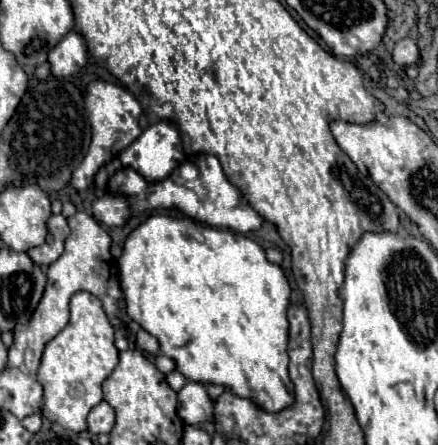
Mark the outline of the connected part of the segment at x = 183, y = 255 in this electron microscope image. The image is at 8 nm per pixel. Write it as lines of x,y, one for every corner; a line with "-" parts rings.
149,216
141,226
137,226
123,246
123,256
119,258
119,276
121,276
121,290
127,302
127,314
131,320
135,320
143,330
147,330
151,336
155,336
161,344
161,352
169,356
177,370
193,382
205,382
205,384
217,384
225,390
249,398
257,408
265,412
281,412
285,408
291,408
295,404
295,392
293,382
287,372
289,356
287,356
287,340
289,340
289,322
287,322
287,308
289,308
289,296
291,288
289,282
281,270
279,264
273,264
265,258
263,248
249,240
243,234
231,232
231,230
217,230
209,226
195,224
191,218
169,218
169,216

